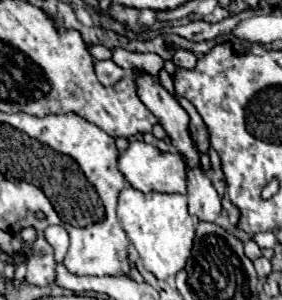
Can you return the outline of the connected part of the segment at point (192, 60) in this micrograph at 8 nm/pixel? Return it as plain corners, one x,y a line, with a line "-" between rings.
177,50
177,52
173,54
173,64
175,64
177,68
193,70
195,64
197,64
197,58
195,58
195,54
189,52
189,50

